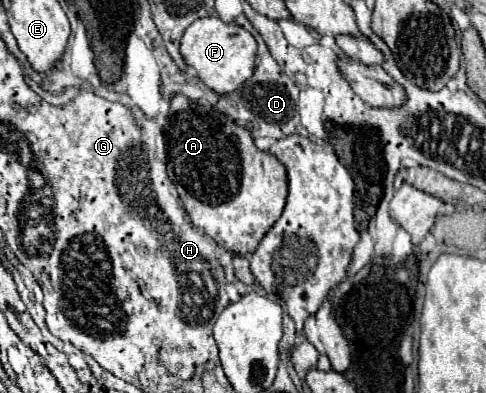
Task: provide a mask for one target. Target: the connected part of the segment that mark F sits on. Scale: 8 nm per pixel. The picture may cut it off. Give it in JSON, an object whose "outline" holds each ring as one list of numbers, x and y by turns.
{"outline":[[206,16,194,20,184,36,180,52,188,66,198,72,198,78,218,94,228,94,242,86,254,72,256,62,256,40,254,36,234,22,222,22,218,16]]}

